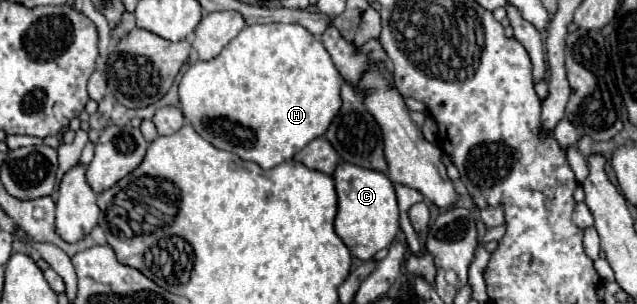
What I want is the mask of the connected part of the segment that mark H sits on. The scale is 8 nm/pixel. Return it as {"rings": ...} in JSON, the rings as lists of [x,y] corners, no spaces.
{"rings":[[[251,24],[245,26],[217,58],[191,64],[179,82],[181,112],[187,122],[215,148],[255,162],[263,170],[291,160],[293,152],[299,152],[311,140],[325,134],[341,108],[339,90],[343,78],[325,46],[319,40],[309,42],[309,36],[313,34],[299,24]]]}

